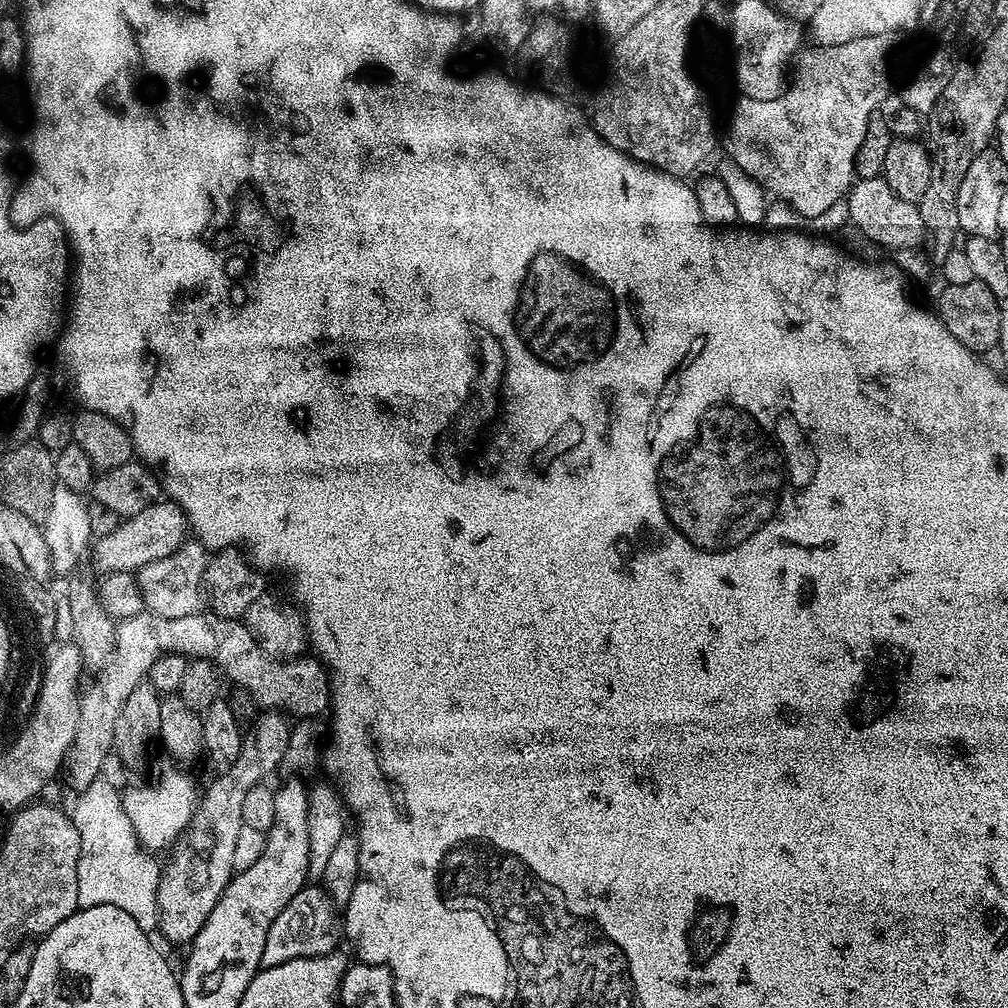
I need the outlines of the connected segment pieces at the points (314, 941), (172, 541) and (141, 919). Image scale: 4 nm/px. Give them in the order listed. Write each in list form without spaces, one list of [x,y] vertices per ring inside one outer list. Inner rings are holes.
[[[305,886],[282,908],[266,934],[265,949],[262,950],[261,969],[273,968],[290,960],[302,957],[329,955],[335,948],[334,913],[331,901],[321,887]]]
[[[171,502],[150,504],[146,506],[146,510],[138,510],[138,514],[121,519],[117,524],[120,525],[110,529],[100,541],[97,539],[91,549],[90,557],[92,556],[100,574],[135,573],[150,561],[168,556],[186,540],[184,511],[177,504]]]
[[[105,778],[90,782],[79,793],[76,805],[70,808],[74,826],[80,835],[78,858],[78,902],[80,908],[90,906],[118,906],[126,910],[143,932],[157,927],[156,891],[162,871],[152,856],[147,856],[128,817],[125,801],[120,800],[116,788]],[[144,851],[144,852],[143,852]]]

